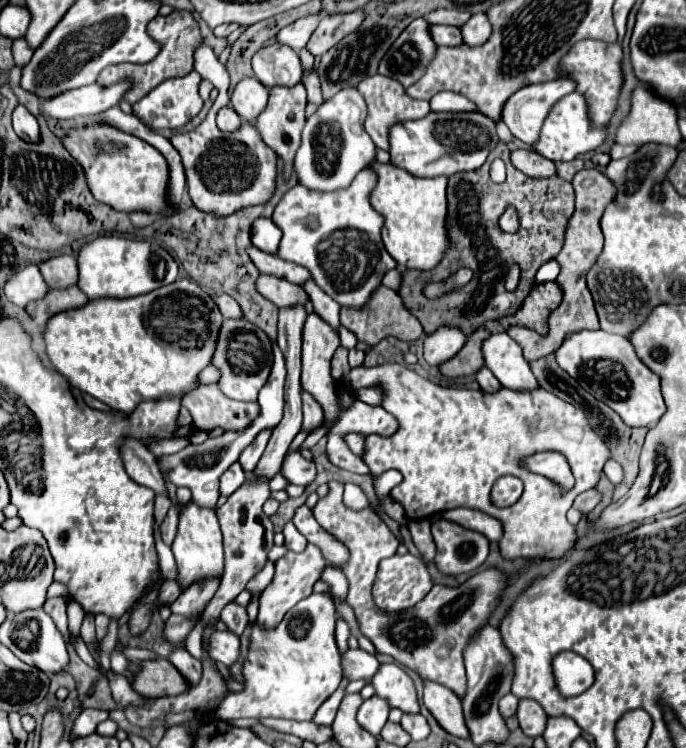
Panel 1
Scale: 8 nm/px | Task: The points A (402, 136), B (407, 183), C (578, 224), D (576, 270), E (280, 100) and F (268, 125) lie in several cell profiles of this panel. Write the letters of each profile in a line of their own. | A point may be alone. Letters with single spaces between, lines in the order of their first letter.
A
B
C D
E F

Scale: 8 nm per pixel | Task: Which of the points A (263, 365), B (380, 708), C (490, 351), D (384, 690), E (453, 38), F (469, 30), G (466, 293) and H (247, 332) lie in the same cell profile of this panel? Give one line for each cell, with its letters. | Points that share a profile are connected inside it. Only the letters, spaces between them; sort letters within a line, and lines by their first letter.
A H
B
C
D
E
F
G

